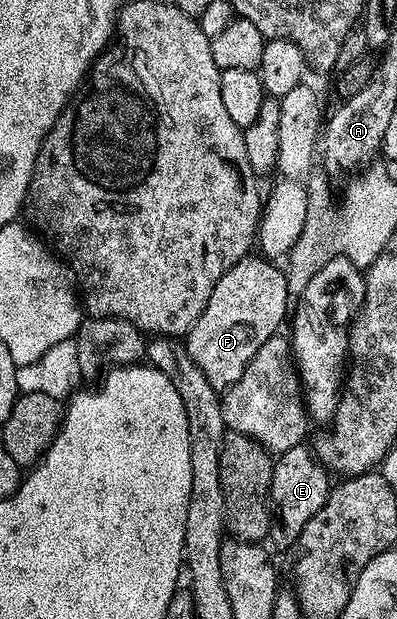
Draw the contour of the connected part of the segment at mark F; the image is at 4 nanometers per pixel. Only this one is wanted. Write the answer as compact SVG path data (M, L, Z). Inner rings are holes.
M261 255L242 257L213 287L205 311L185 335L185 344L193 363L201 367L205 379L217 390L225 391L245 371L257 351L270 337L280 332L279 324L289 317L287 275L278 264Z

